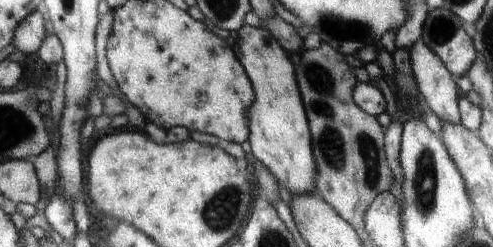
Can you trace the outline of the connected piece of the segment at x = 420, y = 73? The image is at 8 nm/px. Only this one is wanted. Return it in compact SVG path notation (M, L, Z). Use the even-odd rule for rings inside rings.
M421 38L409 48L417 88L440 120L460 122L456 77Z

